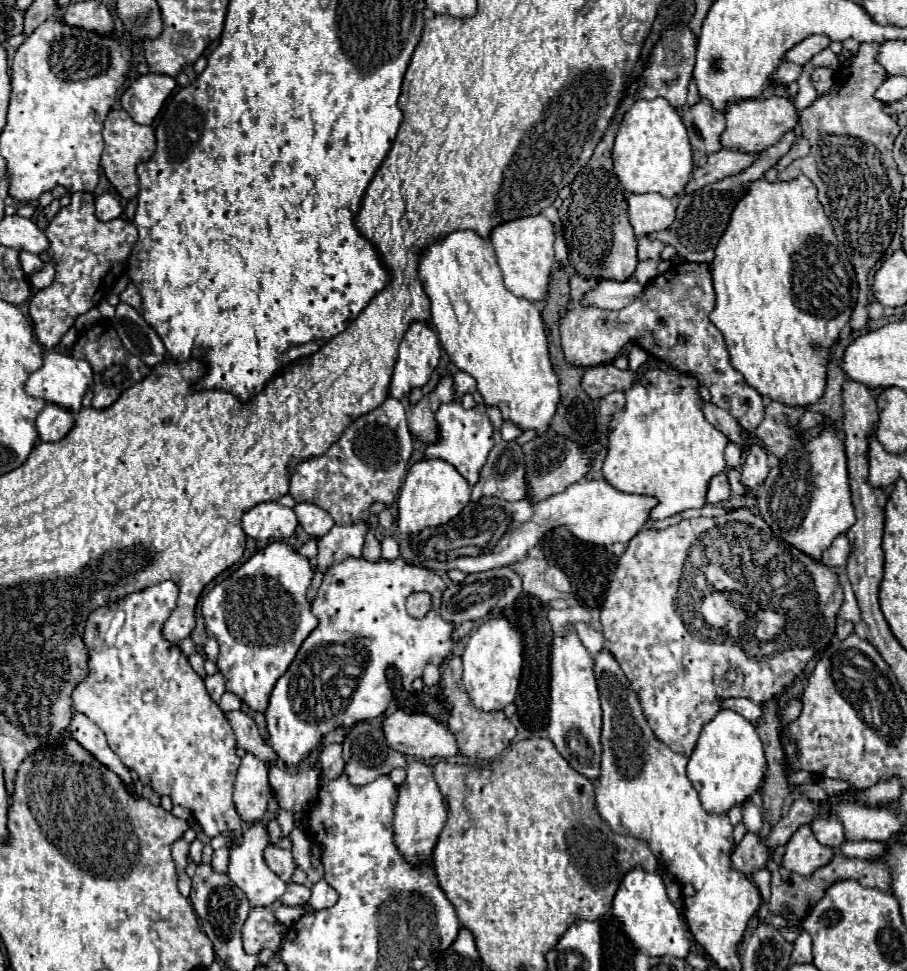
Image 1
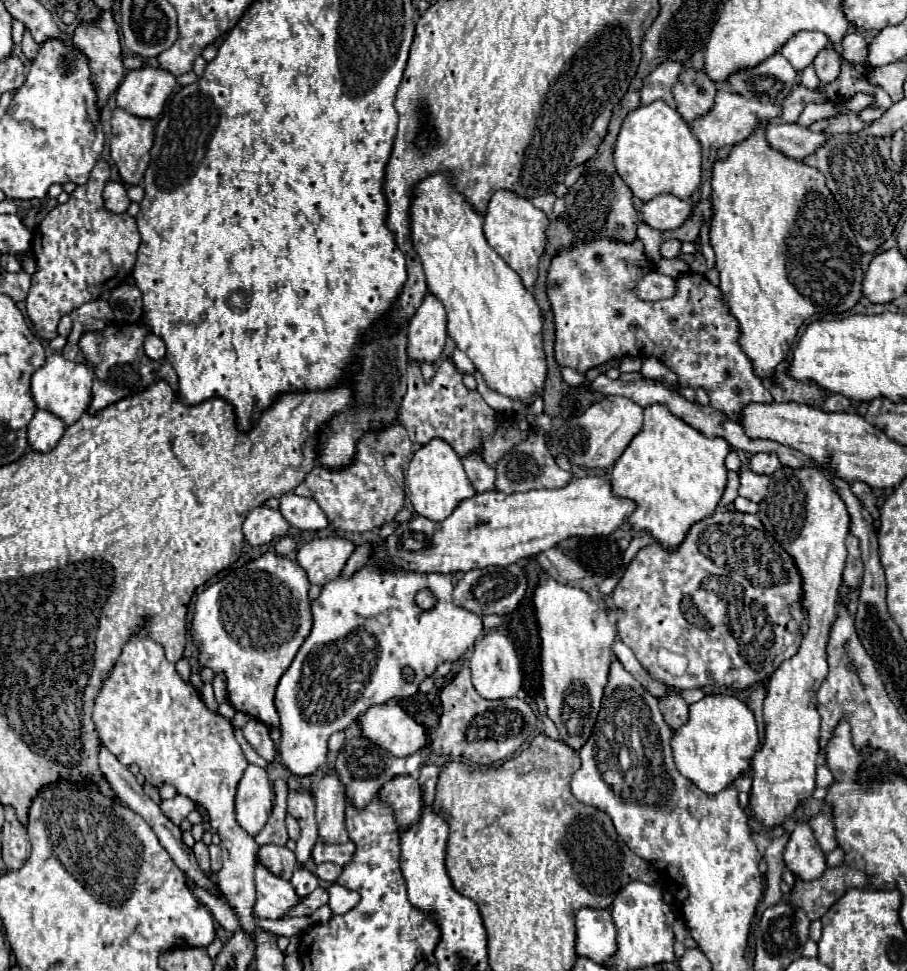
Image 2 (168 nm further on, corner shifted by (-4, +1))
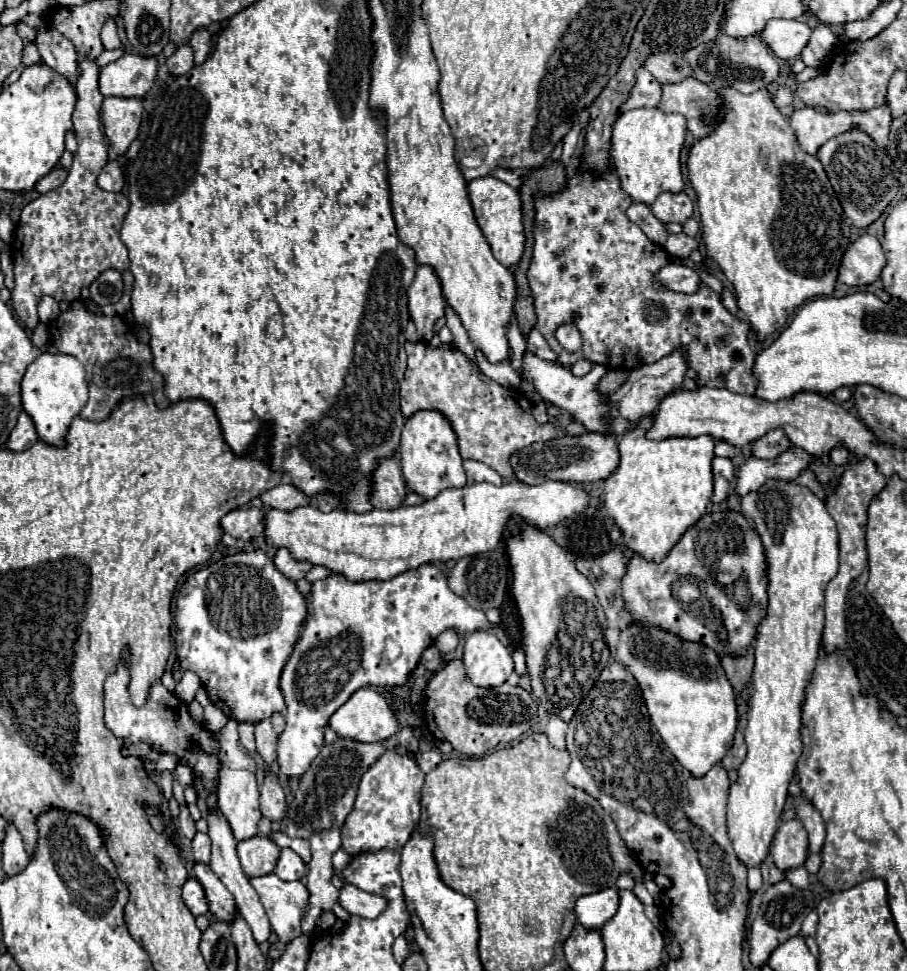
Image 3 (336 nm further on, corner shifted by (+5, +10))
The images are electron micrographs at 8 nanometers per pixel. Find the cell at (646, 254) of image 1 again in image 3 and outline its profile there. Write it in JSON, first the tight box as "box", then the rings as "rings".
{"box":[665,233,699,257],"rings":[[[677,233],[677,235],[669,235],[665,249],[675,255],[675,257],[689,257],[693,249],[699,247],[699,241],[695,237],[689,237],[685,233]]]}

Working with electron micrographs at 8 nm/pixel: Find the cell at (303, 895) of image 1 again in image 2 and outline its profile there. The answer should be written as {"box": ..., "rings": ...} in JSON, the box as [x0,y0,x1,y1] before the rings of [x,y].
{"box":[290,868,320,898],"rings":[[[296,868],[290,884],[294,886],[294,890],[296,890],[296,894],[298,894],[300,898],[306,898],[308,894],[312,894],[312,892],[318,888],[320,882],[318,882],[318,878],[316,878],[310,870],[306,870],[306,868]]]}

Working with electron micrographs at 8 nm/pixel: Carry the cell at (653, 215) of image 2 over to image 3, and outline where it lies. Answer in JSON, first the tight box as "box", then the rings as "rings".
{"box":[651,193,693,223],"rings":[[[661,193],[651,205],[653,215],[663,223],[685,223],[693,215],[693,201],[687,193]]]}

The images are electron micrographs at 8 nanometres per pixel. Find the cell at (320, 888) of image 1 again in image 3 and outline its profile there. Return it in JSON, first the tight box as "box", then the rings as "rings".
{"box":[339,885,387,919],"rings":[[[343,885],[341,887],[339,903],[351,915],[359,915],[359,917],[365,917],[365,919],[379,917],[385,911],[385,907],[387,907],[387,899],[385,897],[373,895],[373,893],[365,893],[365,891],[357,889],[355,885]]]}

